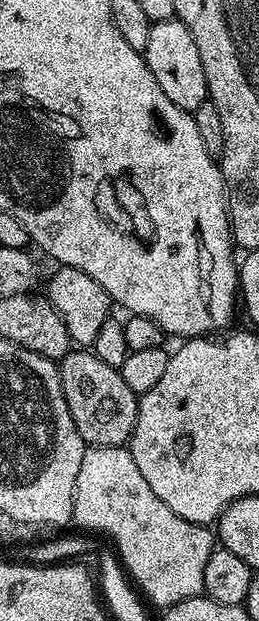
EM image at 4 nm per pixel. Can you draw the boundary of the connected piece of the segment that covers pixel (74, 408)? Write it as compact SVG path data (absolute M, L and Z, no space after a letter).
M72 350L58 361L61 390L65 394L65 402L69 406L69 414L77 426L77 434L81 434L84 445L93 448L121 448L130 441L137 414L139 413L139 396L129 386L125 386L125 378L121 378L118 368L109 366L97 358L91 350Z

